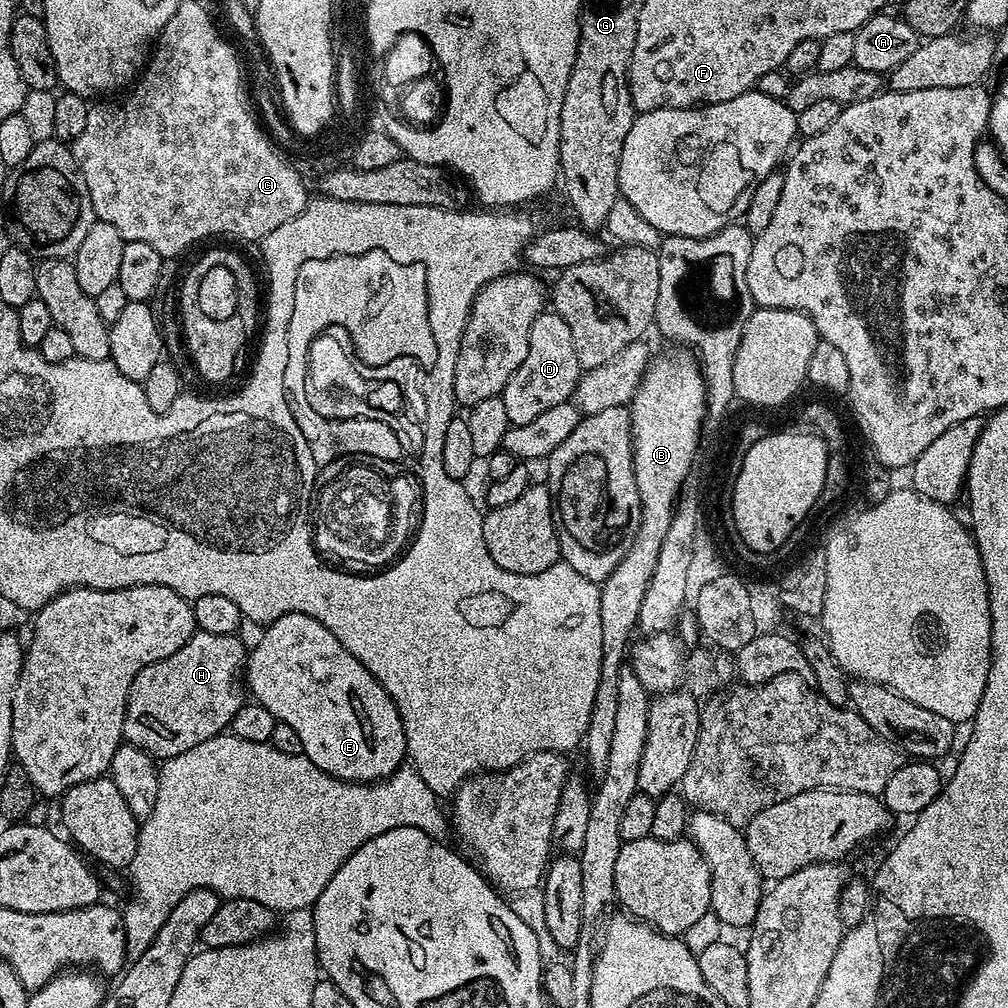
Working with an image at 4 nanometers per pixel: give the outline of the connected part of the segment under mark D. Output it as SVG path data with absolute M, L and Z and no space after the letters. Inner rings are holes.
M555 310L540 312L538 318L534 318L534 326L530 326L530 346L526 350L526 359L522 361L522 366L518 366L518 370L514 370L502 393L509 425L525 424L538 418L538 414L545 410L569 403L581 375L570 326L566 326L564 319Z

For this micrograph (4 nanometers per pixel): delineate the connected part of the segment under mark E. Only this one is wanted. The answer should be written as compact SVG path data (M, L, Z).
M287 612L282 618L272 621L261 632L264 633L261 634L260 641L253 648L251 645L246 656L247 691L255 703L266 706L266 710L270 710L270 714L274 714L277 722L293 728L302 742L303 756L307 760L314 762L314 766L318 766L318 770L339 780L348 780L351 784L371 784L378 780L384 780L402 767L408 754L408 747L406 746L406 734L402 730L402 718L398 714L398 706L394 706L394 702L386 694L384 687L374 678L374 674L370 674L370 670L366 670L366 666L362 666L362 662L358 662L358 658L354 658L354 654L347 652L342 646L342 642L338 642L338 638L334 638L334 634L330 634L330 630L326 630L326 626L322 626L322 622L318 622L318 618L310 618L310 614L301 612Z

